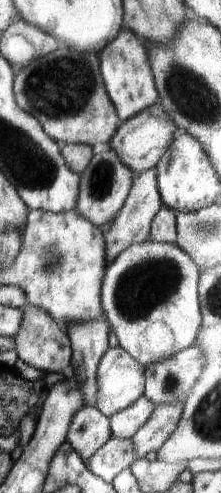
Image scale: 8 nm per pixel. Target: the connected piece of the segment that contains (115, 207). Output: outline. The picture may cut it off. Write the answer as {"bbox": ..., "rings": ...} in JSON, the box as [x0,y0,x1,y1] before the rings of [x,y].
{"bbox":[76,150,133,227],"rings":[[[103,150],[100,154],[95,154],[88,169],[80,175],[80,195],[77,198],[76,211],[93,223],[93,226],[102,227],[110,225],[117,217],[117,214],[124,208],[125,198],[131,188],[133,172],[129,167],[124,166],[124,162],[113,150]]]}

